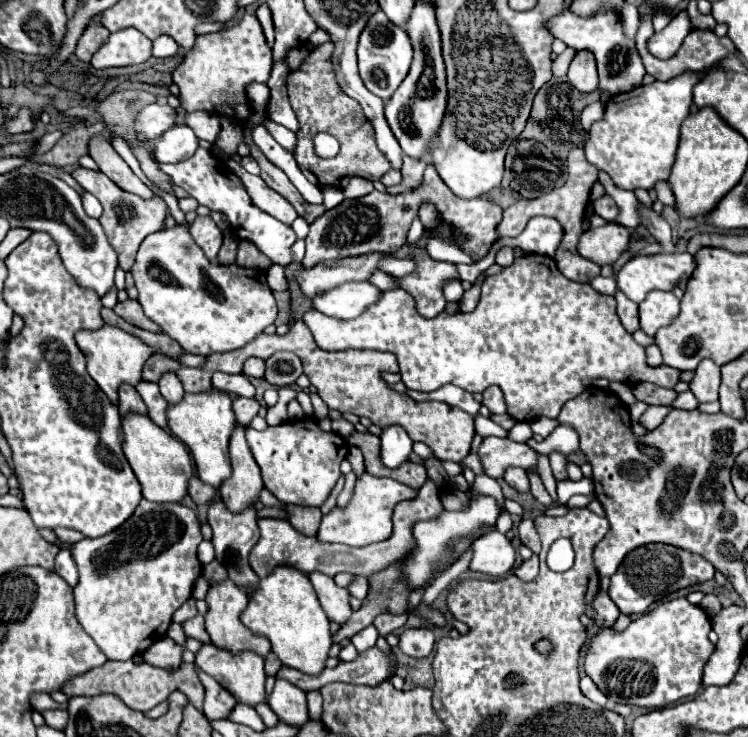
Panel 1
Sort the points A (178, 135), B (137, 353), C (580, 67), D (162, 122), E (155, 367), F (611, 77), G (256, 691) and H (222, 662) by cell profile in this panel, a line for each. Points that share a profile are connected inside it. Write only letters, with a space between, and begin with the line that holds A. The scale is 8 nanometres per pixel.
A
B
C
D
E
F
G H

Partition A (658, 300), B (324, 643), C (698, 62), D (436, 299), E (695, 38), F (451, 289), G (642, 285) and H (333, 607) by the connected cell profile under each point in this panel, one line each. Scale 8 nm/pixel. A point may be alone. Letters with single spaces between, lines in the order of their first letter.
A
B
C E
D
F
G
H

